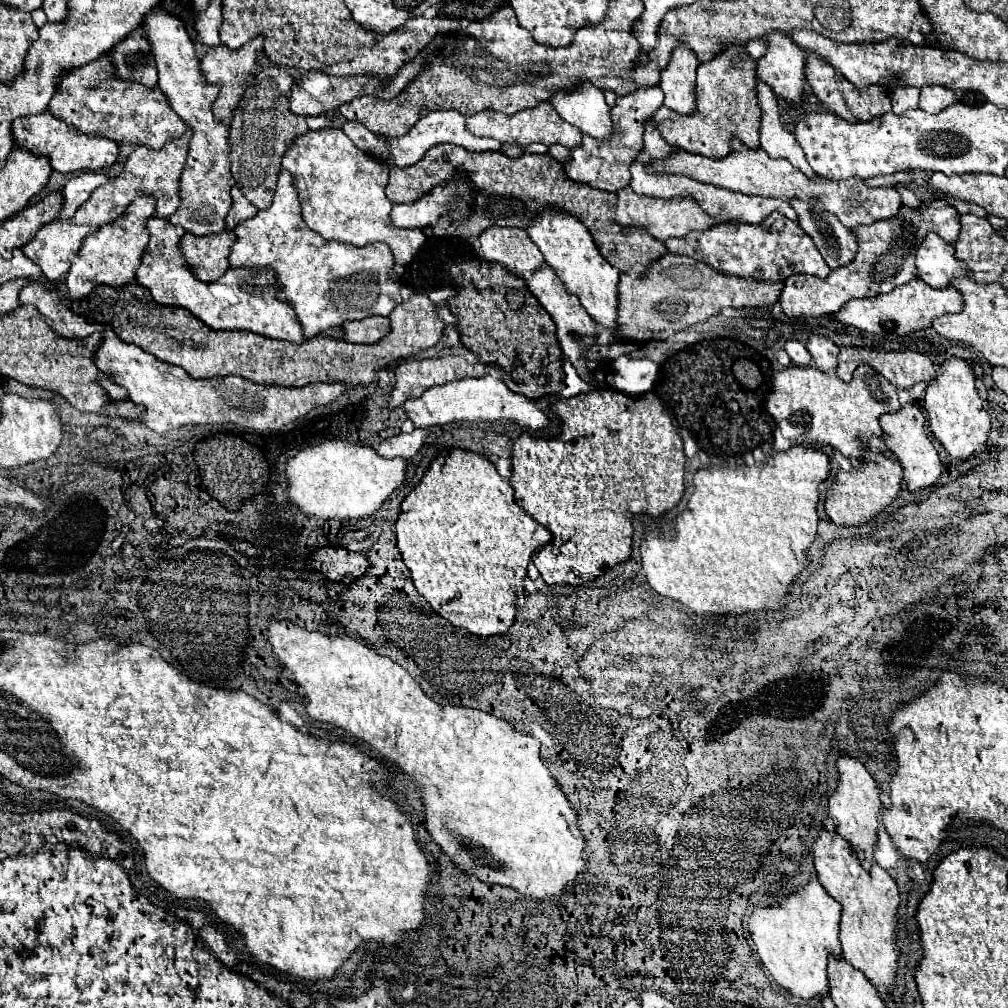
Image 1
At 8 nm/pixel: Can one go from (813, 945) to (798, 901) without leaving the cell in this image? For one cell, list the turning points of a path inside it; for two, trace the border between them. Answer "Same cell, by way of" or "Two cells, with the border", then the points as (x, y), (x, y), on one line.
Same cell, by way of (797, 918)

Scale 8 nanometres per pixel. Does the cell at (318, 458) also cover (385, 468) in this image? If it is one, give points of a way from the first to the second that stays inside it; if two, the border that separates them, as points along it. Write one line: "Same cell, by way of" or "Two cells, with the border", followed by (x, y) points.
Same cell, by way of (327, 466), (366, 457)

